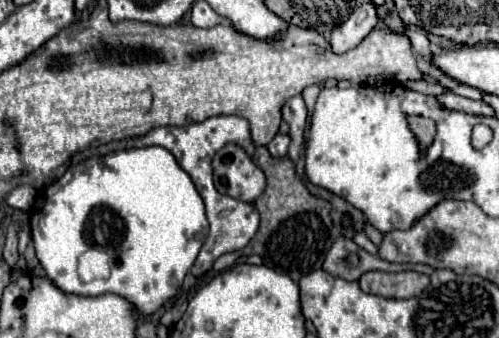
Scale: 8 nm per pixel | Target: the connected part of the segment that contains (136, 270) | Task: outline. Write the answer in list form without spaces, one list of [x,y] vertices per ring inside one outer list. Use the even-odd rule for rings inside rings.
[[[161,146],[115,150],[111,154],[91,156],[83,160],[81,166],[73,164],[59,180],[39,192],[29,218],[37,258],[47,278],[57,288],[79,296],[99,296],[113,292],[131,300],[135,304],[135,310],[143,316],[153,314],[159,306],[177,294],[207,236],[203,198],[199,198],[195,184],[175,162],[175,156]],[[89,248],[103,248],[109,252],[109,278],[97,278],[91,282],[81,280],[77,264],[79,256]]]

